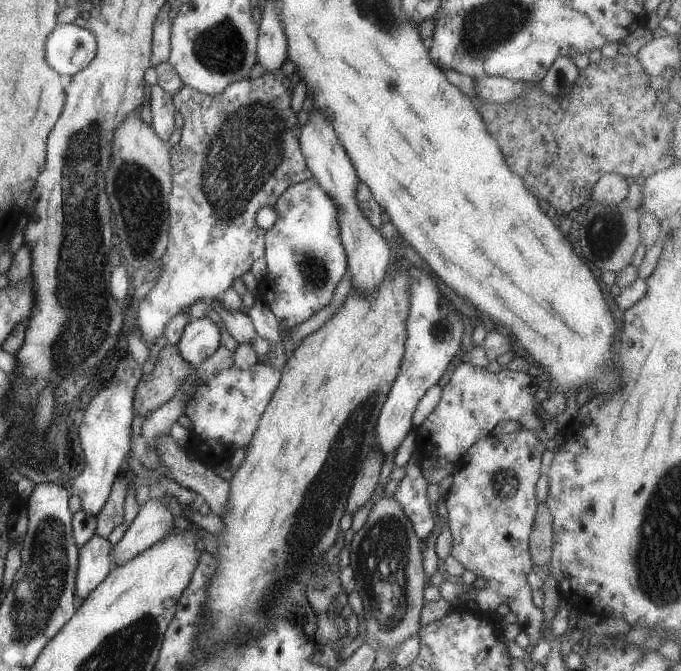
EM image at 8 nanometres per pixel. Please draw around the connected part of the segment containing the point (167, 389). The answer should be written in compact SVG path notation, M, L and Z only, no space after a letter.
M166 344L160 349L158 362L150 373L142 374L135 391L134 413L148 418L176 394L195 368L182 360L178 344Z

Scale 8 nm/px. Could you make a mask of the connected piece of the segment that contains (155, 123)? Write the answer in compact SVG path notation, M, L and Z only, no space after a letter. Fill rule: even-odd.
M158 84L148 86L150 93L150 111L152 119L150 125L154 133L164 144L168 144L175 130L175 108L172 95L165 92Z

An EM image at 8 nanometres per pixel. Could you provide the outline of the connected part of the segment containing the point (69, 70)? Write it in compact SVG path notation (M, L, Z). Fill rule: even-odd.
M73 23L57 25L46 40L46 60L58 74L74 76L87 68L97 52L95 33Z

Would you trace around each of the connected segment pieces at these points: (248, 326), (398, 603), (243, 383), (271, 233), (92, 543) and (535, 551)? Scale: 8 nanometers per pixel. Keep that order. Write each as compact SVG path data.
M220 298L212 300L210 306L215 318L222 324L221 326L227 328L228 333L238 343L242 344L243 342L248 343L256 340L258 334L249 315L240 310L230 312L230 308L222 306L222 299Z
M383 495L370 510L364 526L354 534L349 546L350 566L356 581L355 590L360 593L364 604L364 613L368 626L369 640L375 646L390 648L396 654L404 640L418 634L421 630L421 611L426 602L424 589L426 588L426 572L423 568L422 542L414 531L412 522L402 510L396 498Z
M259 362L246 370L239 370L233 364L216 376L210 376L196 388L196 394L185 410L185 415L192 421L194 444L204 446L204 454L216 452L218 446L236 451L248 446L280 380L281 370Z
M314 177L288 186L274 204L277 220L272 228L265 231L264 258L268 263L268 292L259 294L278 320L281 330L299 326L313 314L328 306L338 283L348 270L348 260L341 238L340 210L334 198L324 191Z
M92 534L92 538L79 548L73 598L86 600L110 574L112 570L110 554L113 546L108 538Z
M546 503L537 504L533 533L530 539L532 541L530 542L529 552L532 563L540 568L548 565L553 550L553 529L551 515Z

